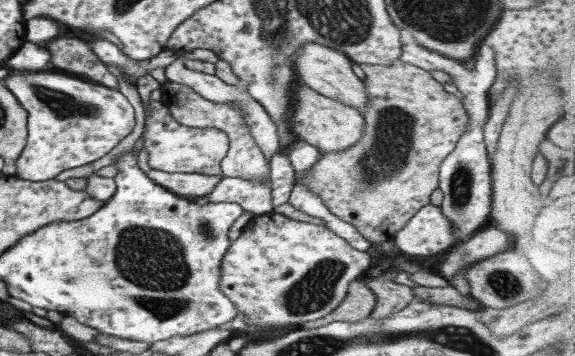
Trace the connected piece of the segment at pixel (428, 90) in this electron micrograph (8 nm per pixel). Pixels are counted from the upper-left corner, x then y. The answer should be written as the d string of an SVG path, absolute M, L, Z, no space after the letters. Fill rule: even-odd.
M400 59L393 61L392 65L366 65L360 63L359 67L364 72L363 86L367 95L365 109L374 109L374 111L366 110L365 112L366 115L374 113L374 123L378 125L364 127L362 129L362 137L354 145L350 145L350 148L338 151L338 153L321 154L318 161L314 162L312 167L309 167L305 171L306 173L304 173L300 184L304 184L308 188L308 191L316 194L332 215L353 225L364 239L367 239L371 244L382 243L382 241L393 241L394 232L398 231L421 207L424 207L430 201L430 194L438 186L439 165L454 150L457 140L461 137L464 124L466 124L467 113L461 104L462 101L444 91L442 84L438 83L431 76L431 73L425 69L416 67Z

